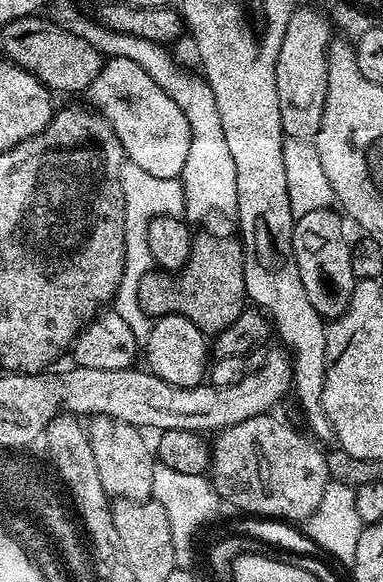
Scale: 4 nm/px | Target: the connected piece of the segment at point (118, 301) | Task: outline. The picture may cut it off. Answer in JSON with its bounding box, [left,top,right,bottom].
[112,161,186,341]

